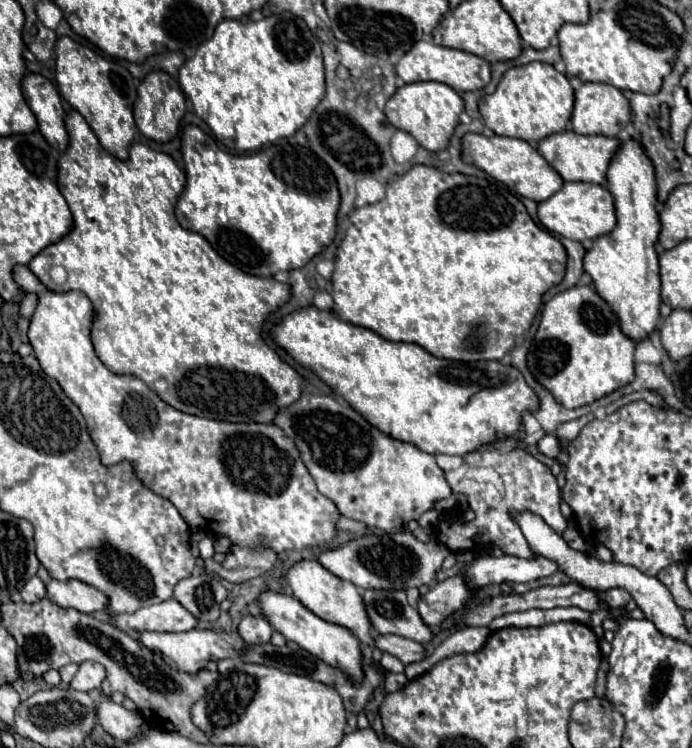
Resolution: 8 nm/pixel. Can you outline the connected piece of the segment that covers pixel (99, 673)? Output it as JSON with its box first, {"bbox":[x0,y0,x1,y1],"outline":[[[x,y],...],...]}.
{"bbox":[70,662,106,692],"outline":[[[82,662],[78,668],[78,674],[72,678],[70,686],[74,690],[82,690],[82,692],[94,692],[100,688],[102,680],[106,678],[106,670],[102,664],[96,662]]]}

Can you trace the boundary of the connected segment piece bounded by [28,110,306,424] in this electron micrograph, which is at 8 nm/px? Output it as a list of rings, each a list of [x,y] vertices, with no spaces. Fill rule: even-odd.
[[[70,110],[66,114],[66,128],[70,134],[70,146],[66,150],[66,154],[60,158],[58,162],[58,186],[62,196],[66,198],[70,212],[74,216],[74,228],[70,230],[68,236],[64,236],[60,242],[44,248],[30,264],[30,272],[48,288],[48,290],[56,290],[56,292],[66,292],[66,290],[78,290],[82,294],[86,294],[90,298],[90,302],[94,304],[98,318],[92,324],[92,340],[94,340],[94,348],[98,358],[102,360],[102,364],[112,370],[114,374],[130,374],[130,376],[138,376],[152,392],[156,392],[166,404],[170,404],[172,408],[186,412],[186,414],[194,414],[194,416],[206,416],[206,418],[214,418],[214,420],[226,420],[226,422],[268,422],[272,424],[274,418],[280,414],[280,410],[288,408],[290,404],[294,404],[304,388],[304,378],[292,368],[288,366],[276,350],[272,350],[264,340],[262,340],[262,324],[264,320],[276,312],[280,306],[284,306],[290,300],[290,286],[282,284],[274,278],[258,278],[258,276],[250,276],[246,272],[242,272],[240,268],[234,268],[230,262],[226,262],[222,256],[216,254],[216,250],[206,242],[204,236],[196,234],[196,232],[188,232],[184,230],[176,216],[174,216],[174,208],[178,202],[178,196],[184,190],[186,184],[186,174],[178,168],[178,164],[162,152],[152,150],[146,144],[132,144],[130,148],[130,158],[126,162],[110,156],[98,142],[96,134],[90,130],[90,126],[86,124],[86,120],[76,112]]]

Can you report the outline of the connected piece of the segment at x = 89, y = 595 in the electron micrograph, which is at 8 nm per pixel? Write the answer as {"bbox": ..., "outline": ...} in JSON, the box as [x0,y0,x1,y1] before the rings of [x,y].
{"bbox":[46,580,108,614],"outline":[[[50,580],[50,584],[46,584],[46,590],[48,598],[62,608],[76,608],[86,614],[108,608],[108,598],[100,590],[80,580]]]}

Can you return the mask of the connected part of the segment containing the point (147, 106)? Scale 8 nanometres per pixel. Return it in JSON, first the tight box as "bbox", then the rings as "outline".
{"bbox":[134,72,186,142],"outline":[[[150,72],[138,88],[138,100],[134,104],[134,118],[138,130],[154,142],[170,142],[180,128],[186,114],[186,96],[182,94],[178,82],[166,72]]]}

